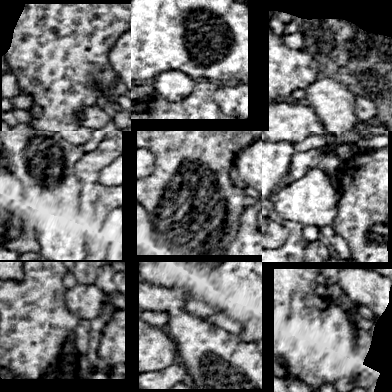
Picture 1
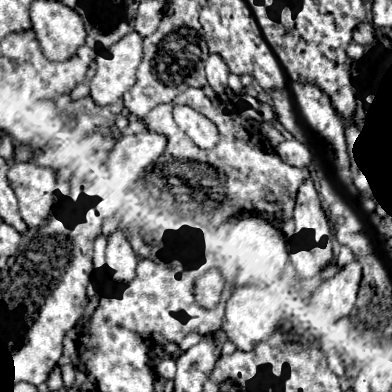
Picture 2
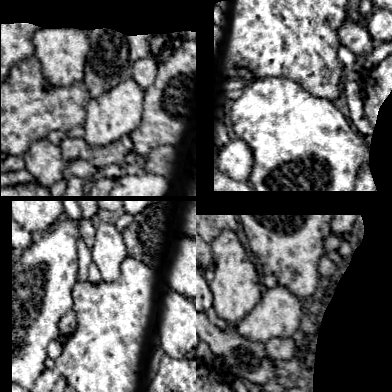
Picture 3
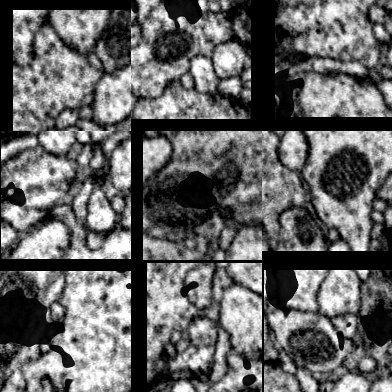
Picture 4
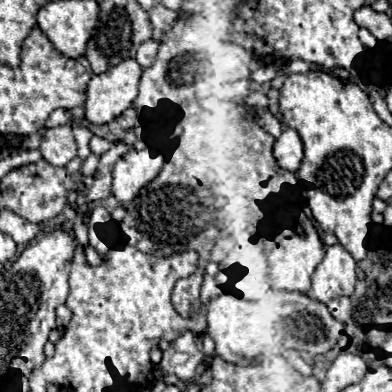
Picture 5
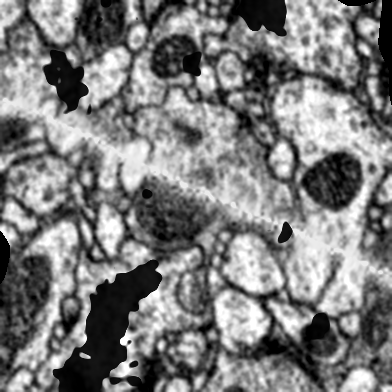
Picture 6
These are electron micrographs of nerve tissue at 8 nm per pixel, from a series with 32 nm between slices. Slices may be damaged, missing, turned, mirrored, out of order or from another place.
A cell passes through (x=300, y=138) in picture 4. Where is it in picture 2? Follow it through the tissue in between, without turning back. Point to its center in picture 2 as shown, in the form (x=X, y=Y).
(x=294, y=153)

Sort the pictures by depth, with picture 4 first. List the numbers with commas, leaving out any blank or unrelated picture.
4, 5, 6, 3, 1, 2

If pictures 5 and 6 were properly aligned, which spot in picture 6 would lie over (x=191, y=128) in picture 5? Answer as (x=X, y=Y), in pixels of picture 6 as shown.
(x=178, y=115)

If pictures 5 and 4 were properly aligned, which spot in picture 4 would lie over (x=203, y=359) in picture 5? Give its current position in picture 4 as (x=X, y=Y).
(x=216, y=350)

